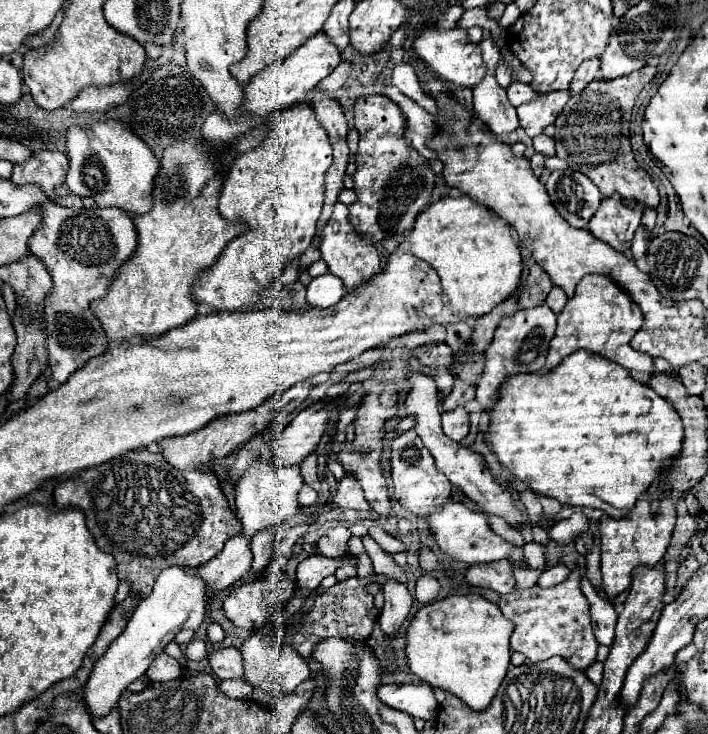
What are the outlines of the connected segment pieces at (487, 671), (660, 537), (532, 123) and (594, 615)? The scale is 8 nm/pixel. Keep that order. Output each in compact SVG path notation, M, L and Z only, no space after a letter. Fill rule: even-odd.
M479 593L449 595L441 601L423 605L413 617L407 629L407 649L405 649L409 671L417 675L421 683L453 693L475 711L487 709L511 663L511 647L509 647L511 633L513 633L513 623L501 613L501 609L495 603L487 601L483 595Z
M645 493L637 505L619 519L613 519L609 515L603 515L599 521L601 529L601 575L603 575L603 589L609 599L615 599L619 593L627 591L631 585L633 569L639 565L657 565L671 541L671 533L675 527L675 505L669 493L661 499L659 515L653 517L649 513L649 503L651 503L651 493Z
M551 91L543 93L537 99L523 103L517 107L519 115L519 127L529 135L537 137L543 133L543 129L551 123L555 123L557 115L569 101L569 95L563 95L563 91Z
M581 577L581 591L589 601L591 607L591 627L595 633L595 639L599 645L611 645L615 637L615 623L617 623L617 613L611 605L611 601L599 597L597 589L591 585L587 577Z

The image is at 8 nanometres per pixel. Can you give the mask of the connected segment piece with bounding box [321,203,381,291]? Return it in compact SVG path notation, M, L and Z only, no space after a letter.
M343 203L335 205L331 219L323 229L321 259L329 265L329 271L343 281L347 291L353 291L365 279L381 273L381 261L379 261L375 245L369 245L369 241L365 241L365 237L361 237L361 233L357 233L357 229L349 225L349 209Z

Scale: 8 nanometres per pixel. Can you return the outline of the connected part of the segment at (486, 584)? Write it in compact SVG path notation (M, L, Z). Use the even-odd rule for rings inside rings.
M497 561L497 563L487 563L487 565L473 565L467 571L467 583L483 589L497 591L499 595L507 595L515 589L515 579L513 579L513 569L509 567L509 561Z

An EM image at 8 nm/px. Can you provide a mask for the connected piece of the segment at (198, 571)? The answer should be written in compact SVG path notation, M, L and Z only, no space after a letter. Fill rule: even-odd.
M237 535L229 539L217 557L213 561L201 565L201 567L185 567L185 573L193 573L201 579L205 579L207 593L213 597L215 593L231 587L237 579L241 579L251 565L251 551L249 551L251 539L245 535Z

